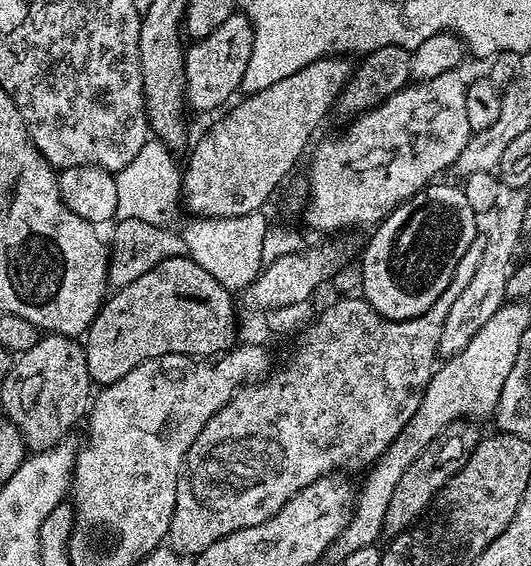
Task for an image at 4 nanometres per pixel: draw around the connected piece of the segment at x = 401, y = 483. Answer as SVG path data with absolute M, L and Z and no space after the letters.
M472 420L452 422L415 457L414 462L406 468L406 472L399 477L398 484L395 485L394 494L385 514L383 528L385 535L395 536L404 533L419 519L416 517L427 506L431 507L435 503L440 489L464 467L466 460L470 460L470 452L474 452L474 448L480 443L482 431L476 426L479 425Z

